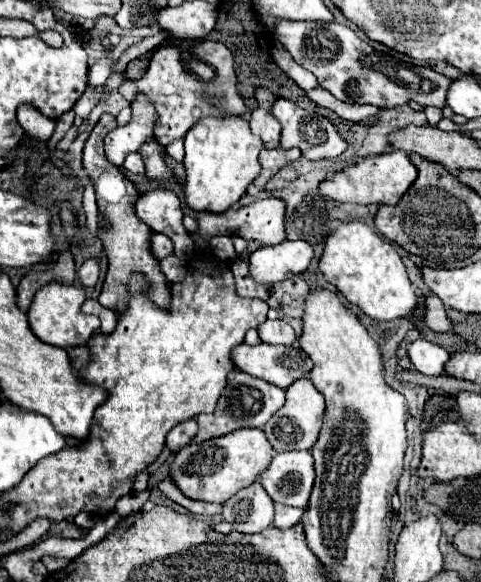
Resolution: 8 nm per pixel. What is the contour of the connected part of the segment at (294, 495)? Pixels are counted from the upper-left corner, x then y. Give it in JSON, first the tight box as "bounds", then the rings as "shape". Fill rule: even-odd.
{"bounds":[259,451,313,507],"shape":[[[309,451],[277,453],[259,483],[277,503],[307,507],[313,487],[313,457]]]}

